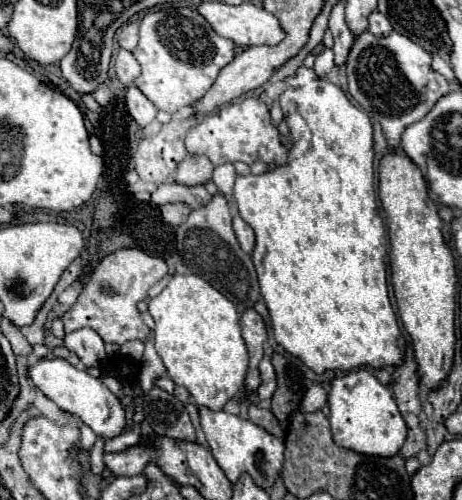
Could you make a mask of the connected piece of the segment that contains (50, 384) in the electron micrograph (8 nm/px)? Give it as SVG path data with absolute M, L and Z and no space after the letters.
M60 357L38 359L34 365L28 367L28 379L60 409L80 417L96 435L112 439L124 431L126 417L124 417L124 407L120 399L100 379L92 377L88 371L76 369L66 359L60 359Z

